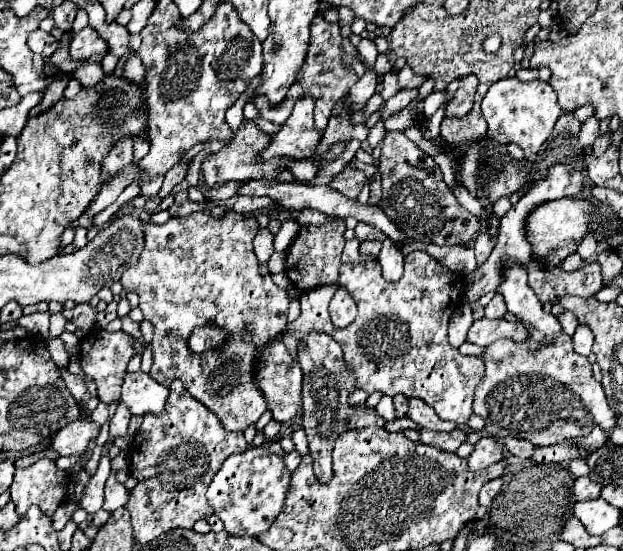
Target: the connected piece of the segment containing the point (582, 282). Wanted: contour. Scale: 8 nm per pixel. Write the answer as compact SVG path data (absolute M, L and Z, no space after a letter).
M537 262L528 264L528 284L537 294L541 302L563 298L563 296L581 296L591 298L597 290L601 290L601 264L587 262L575 272L565 272L563 268L543 268Z

